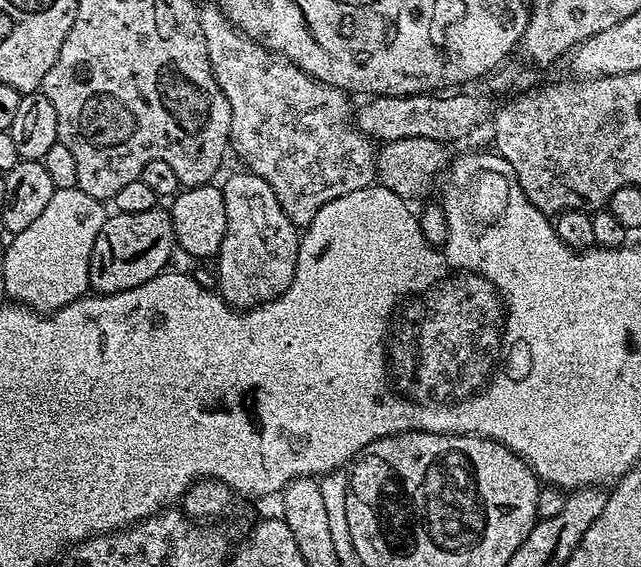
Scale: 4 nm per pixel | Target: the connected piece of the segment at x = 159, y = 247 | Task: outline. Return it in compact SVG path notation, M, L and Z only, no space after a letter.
M157 206L146 210L142 214L116 212L109 215L105 219L102 230L98 230L98 238L94 242L94 250L90 254L88 287L93 293L113 296L115 292L125 292L131 288L142 286L169 267L168 259L172 256L172 248L174 252L176 247L172 213L167 207Z

